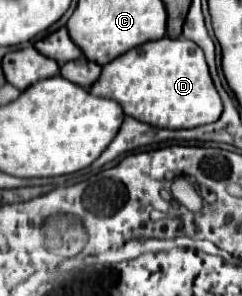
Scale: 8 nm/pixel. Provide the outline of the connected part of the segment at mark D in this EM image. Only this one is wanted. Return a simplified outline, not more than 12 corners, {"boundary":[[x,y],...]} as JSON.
{"boundary":[[163,37],[103,67],[91,93],[161,129],[223,111],[203,49]]}

